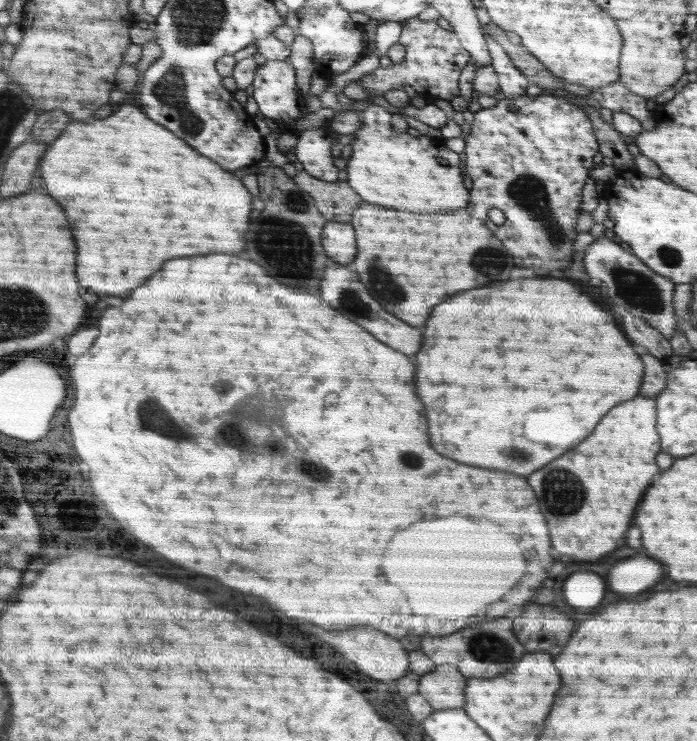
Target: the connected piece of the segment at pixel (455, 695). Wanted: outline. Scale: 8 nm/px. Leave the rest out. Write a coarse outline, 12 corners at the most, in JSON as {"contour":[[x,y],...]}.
{"contour":[[452,664],[420,677],[433,710],[463,708],[468,678]]}

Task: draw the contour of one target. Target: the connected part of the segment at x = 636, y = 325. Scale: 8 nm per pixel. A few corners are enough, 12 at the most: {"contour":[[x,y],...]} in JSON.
{"contour":[[620,316],[632,342],[665,361],[673,355],[669,339],[644,320]]}

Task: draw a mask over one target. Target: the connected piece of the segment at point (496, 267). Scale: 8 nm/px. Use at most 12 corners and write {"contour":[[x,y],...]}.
{"contour":[[361,204],[354,266],[424,326],[456,292],[508,280],[501,240],[466,210]]}

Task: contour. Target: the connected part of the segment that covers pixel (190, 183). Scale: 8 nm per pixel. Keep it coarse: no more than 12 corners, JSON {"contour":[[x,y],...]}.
{"contour":[[136,106],[42,162],[80,282],[246,248],[252,196]]}

